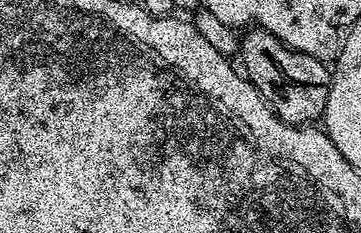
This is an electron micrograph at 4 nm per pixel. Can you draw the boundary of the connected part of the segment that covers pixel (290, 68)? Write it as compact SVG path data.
M256 26L240 37L240 60L245 79L257 87L257 93L284 124L309 126L324 117L331 79L331 68L326 61L287 47L275 34Z

